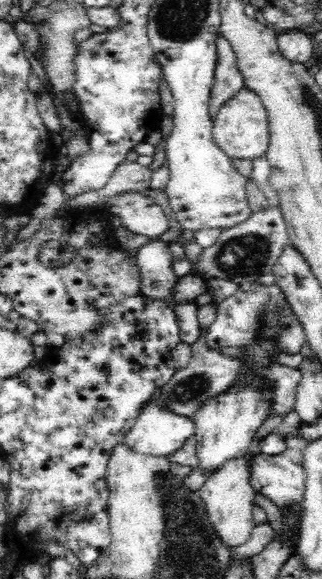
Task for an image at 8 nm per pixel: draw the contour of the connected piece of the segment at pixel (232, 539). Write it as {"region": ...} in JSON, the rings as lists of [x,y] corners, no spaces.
{"region":[[[251,455],[239,458],[227,459],[215,472],[212,472],[205,484],[198,490],[201,499],[205,501],[205,511],[209,515],[209,523],[215,527],[217,537],[230,547],[245,544],[251,538],[251,529],[255,526],[253,522],[253,500],[256,490],[251,485]]]}

